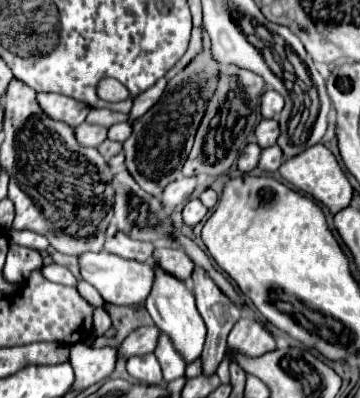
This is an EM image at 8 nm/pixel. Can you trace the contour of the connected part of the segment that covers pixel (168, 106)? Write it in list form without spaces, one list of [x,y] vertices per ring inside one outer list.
[[[204,32],[204,52],[196,56],[192,64],[188,64],[180,74],[168,80],[168,86],[162,98],[150,108],[142,118],[132,122],[132,134],[122,144],[126,154],[126,168],[138,182],[142,190],[152,196],[160,196],[166,184],[174,182],[180,176],[182,164],[190,154],[194,132],[198,128],[198,120],[202,118],[202,108],[206,106],[206,96],[214,92],[218,80],[218,64],[210,56],[210,40]]]

